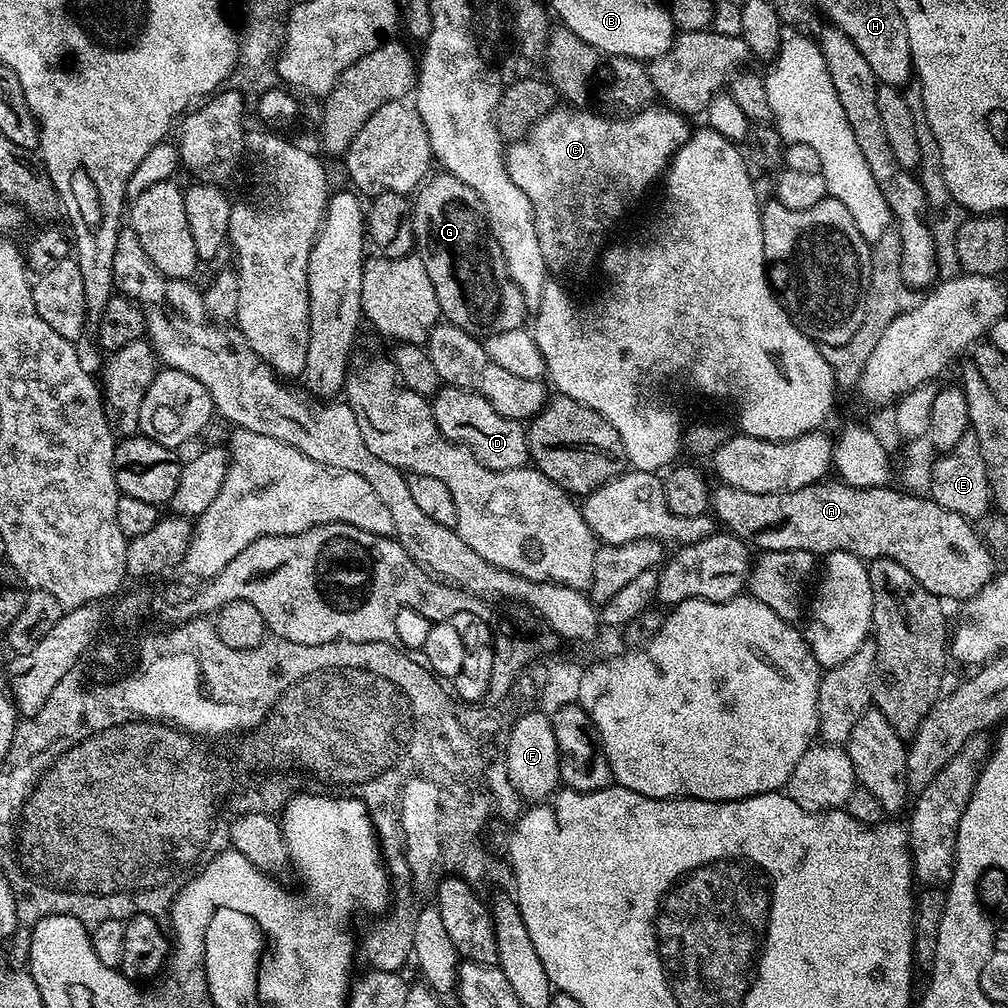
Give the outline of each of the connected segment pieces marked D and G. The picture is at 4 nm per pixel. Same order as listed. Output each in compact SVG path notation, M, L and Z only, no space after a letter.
M444 386L436 393L431 406L438 430L447 440L462 445L475 460L482 462L482 466L490 470L509 472L515 468L523 468L529 463L525 425L521 421L498 414L498 410L494 410L494 406L486 402L486 398L468 392L465 388Z
M439 175L433 180L425 179L415 193L410 232L416 235L420 261L426 266L426 274L430 274L430 282L434 282L443 319L473 334L480 334L483 328L494 333L521 327L526 308L516 283L506 274L501 275L500 284L496 281L498 249L490 239L484 204L466 182Z

